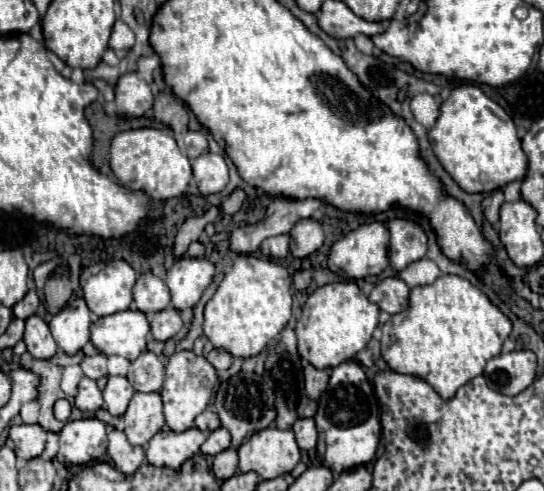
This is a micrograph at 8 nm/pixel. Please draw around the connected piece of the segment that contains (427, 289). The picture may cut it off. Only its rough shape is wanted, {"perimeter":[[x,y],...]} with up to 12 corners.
{"perimeter":[[469,280],[411,290],[381,358],[443,400],[483,374],[511,322]]}

